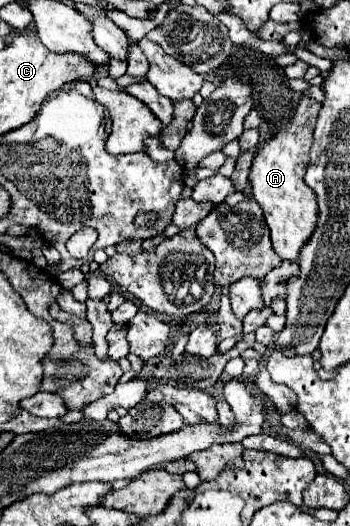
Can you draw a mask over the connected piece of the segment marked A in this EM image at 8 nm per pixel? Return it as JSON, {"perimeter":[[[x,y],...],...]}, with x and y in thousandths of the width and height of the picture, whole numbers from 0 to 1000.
{"perimeter":[[[863,183],[829,232],[811,236],[766,270],[754,270],[754,278],[731,281],[709,331],[720,376],[743,388],[754,403],[783,475],[806,494],[851,494],[851,479],[886,452],[909,414],[903,373],[863,342],[880,308],[880,285],[891,278],[891,251],[909,224],[909,209],[914,194]]]}

